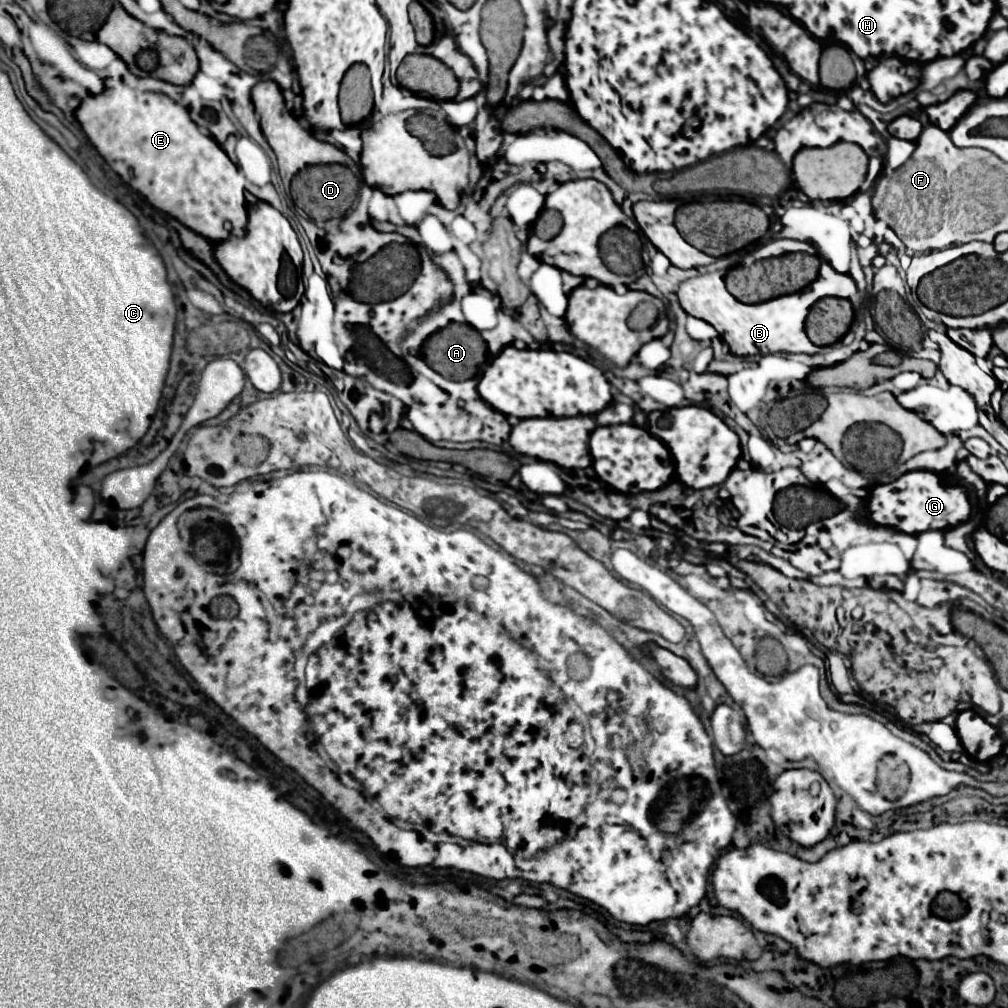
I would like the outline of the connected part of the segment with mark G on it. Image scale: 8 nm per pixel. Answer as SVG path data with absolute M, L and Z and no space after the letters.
M929 470L907 472L901 478L875 486L867 500L869 520L881 526L893 526L907 534L921 534L925 530L945 530L963 524L971 516L969 490L959 482L943 482L943 478Z

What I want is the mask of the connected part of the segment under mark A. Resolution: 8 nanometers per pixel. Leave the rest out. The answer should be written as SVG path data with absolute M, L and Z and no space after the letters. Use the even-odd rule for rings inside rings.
M451 322L437 334L433 334L427 344L423 344L423 360L439 374L443 374L449 380L469 380L475 378L477 368L487 360L487 342L481 338L481 334L469 326L469 324L457 324ZM425 346L427 346L427 356L425 356ZM481 348L485 348L485 356L481 356Z

